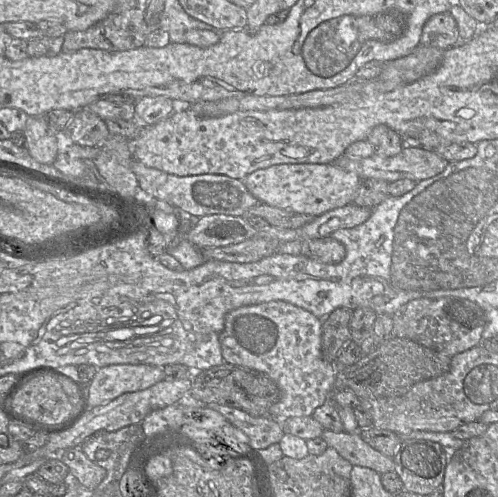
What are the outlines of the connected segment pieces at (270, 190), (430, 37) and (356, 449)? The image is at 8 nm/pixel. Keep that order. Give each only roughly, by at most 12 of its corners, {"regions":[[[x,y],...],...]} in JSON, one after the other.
{"regions":[[[335,163],[279,164],[242,180],[259,202],[318,217],[361,178]],[[449,11],[425,23],[421,45],[446,50],[459,43]],[[324,429],[320,438],[352,466],[379,474],[393,459],[370,447],[359,433]]]}

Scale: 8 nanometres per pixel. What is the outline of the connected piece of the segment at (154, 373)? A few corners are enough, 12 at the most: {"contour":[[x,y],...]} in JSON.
{"contour":[[112,364],[89,383],[87,410],[165,379],[163,367]]}

